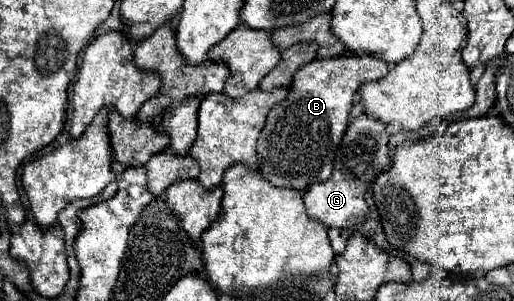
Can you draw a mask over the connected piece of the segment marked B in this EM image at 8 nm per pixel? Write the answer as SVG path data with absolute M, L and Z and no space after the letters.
M352 53L332 59L314 59L298 69L286 99L274 105L260 133L260 173L276 187L306 189L314 181L326 181L332 175L332 161L348 127L352 95L360 85L384 77L388 69L386 61L378 61L378 57L358 57Z

